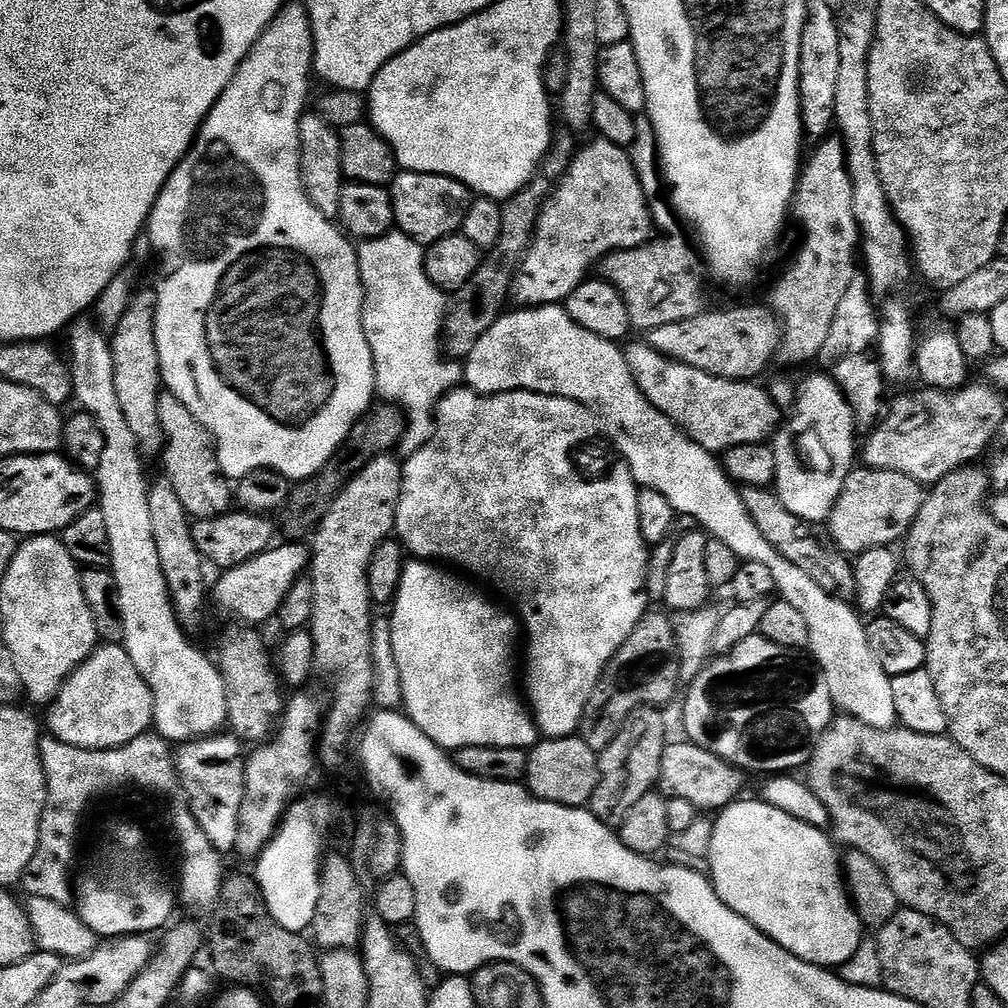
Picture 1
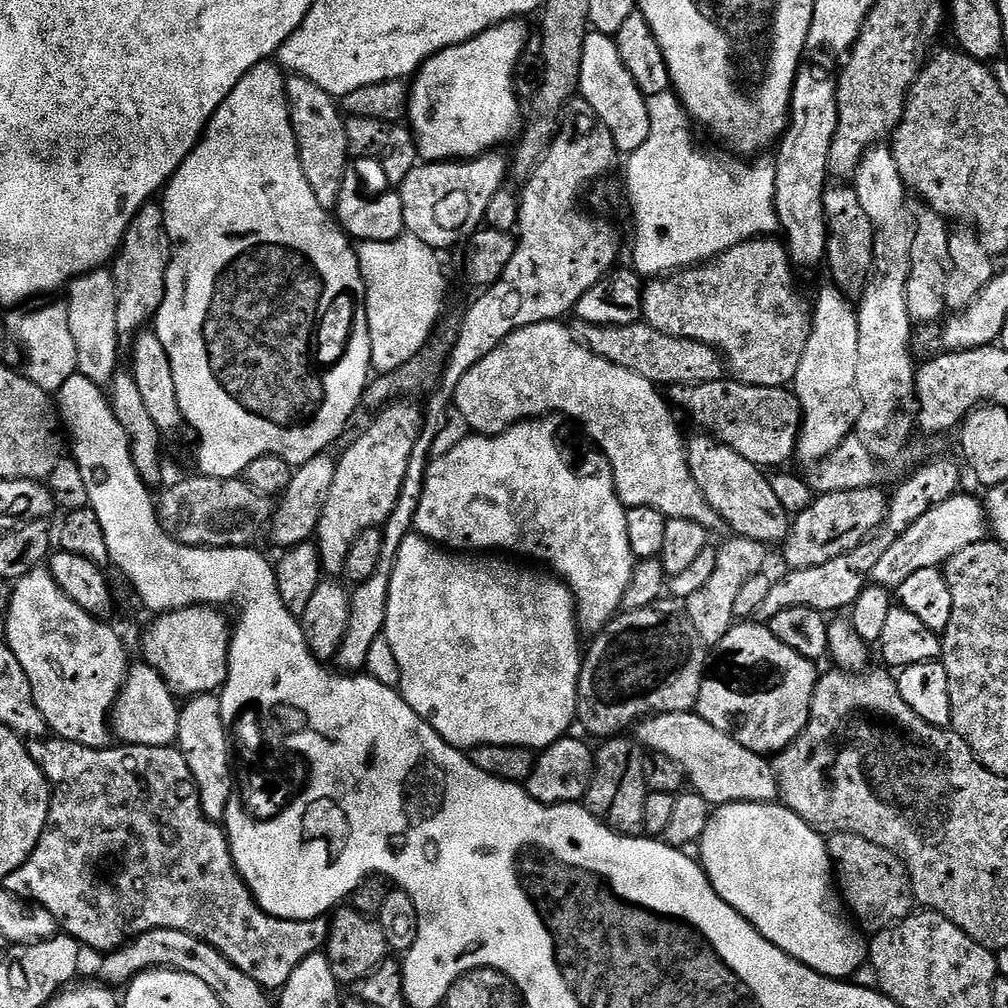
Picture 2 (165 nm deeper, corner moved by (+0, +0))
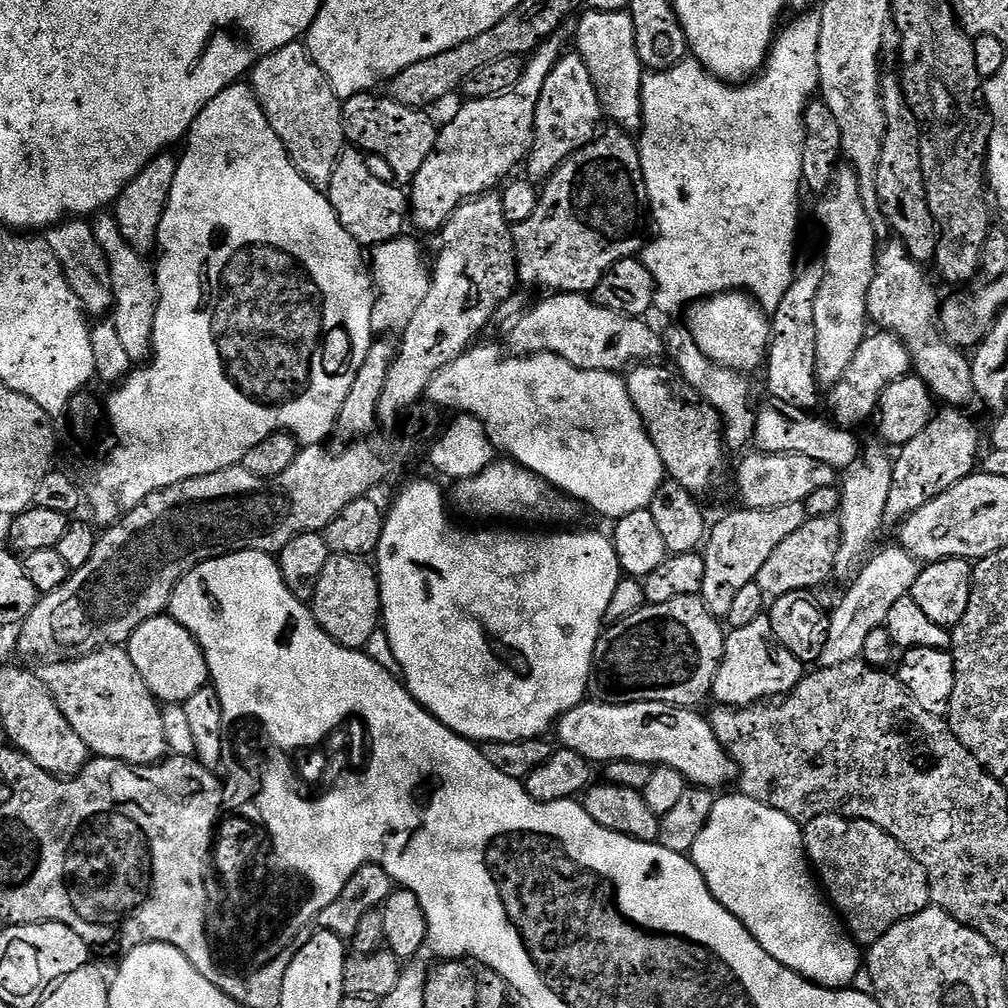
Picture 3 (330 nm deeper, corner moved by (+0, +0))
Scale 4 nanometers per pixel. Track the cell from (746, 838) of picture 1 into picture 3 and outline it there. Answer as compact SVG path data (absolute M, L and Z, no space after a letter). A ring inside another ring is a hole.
M743 794L735 795L736 796L724 797L721 795L719 799L717 799L714 810L710 814L710 822L706 822L706 830L702 830L702 835L699 836L698 842L694 842L690 853L690 859L702 874L704 881L707 882L708 889L712 892L712 897L715 898L723 908L730 910L730 914L737 916L746 926L748 933L760 943L762 950L766 950L766 954L770 954L770 958L782 962L782 966L794 970L799 976L804 977L805 980L810 980L814 984L820 984L824 988L837 989L849 987L854 978L854 974L858 974L858 970L862 966L862 948L846 931L841 917L837 915L831 903L826 899L825 893L822 891L813 869L810 867L808 854L804 851L803 827L801 827L797 821L789 818L782 810L774 810L769 804L763 804L761 800L755 800Z

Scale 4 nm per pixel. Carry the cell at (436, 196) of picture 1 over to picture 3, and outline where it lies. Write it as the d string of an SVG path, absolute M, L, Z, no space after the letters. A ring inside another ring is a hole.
M568 26L550 34L550 38L543 40L527 57L522 78L513 88L490 98L468 100L465 108L458 109L456 117L437 131L434 150L430 158L422 162L422 170L418 170L410 185L410 220L413 225L416 223L424 232L439 233L458 206L491 193L495 184L503 185L515 173L512 171L516 164L523 165L527 161L532 151L534 114L538 110L540 91L573 36L573 29Z

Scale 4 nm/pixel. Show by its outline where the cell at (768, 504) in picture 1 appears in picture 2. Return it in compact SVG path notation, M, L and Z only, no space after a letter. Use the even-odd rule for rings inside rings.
M699 435L687 443L688 465L698 488L721 521L728 524L735 535L760 541L765 546L783 542L788 536L790 513L778 502L769 475L716 437Z

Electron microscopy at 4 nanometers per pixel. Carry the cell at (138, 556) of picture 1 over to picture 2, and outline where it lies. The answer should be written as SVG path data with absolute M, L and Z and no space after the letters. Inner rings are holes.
M107 267L95 268L73 280L66 289L66 303L70 314L70 330L74 333L74 346L78 350L78 370L86 378L101 386L111 385L120 364L122 345L118 334L118 286Z

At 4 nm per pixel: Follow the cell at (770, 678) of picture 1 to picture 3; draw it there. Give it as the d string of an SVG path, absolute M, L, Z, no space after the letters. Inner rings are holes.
M761 614L741 628L733 628L724 638L724 657L720 663L718 674L712 683L711 699L717 705L726 708L748 708L751 704L772 702L777 698L783 698L798 686L798 682L806 675L805 661L794 658L786 646L778 642L778 638L772 629L772 621L767 615Z

